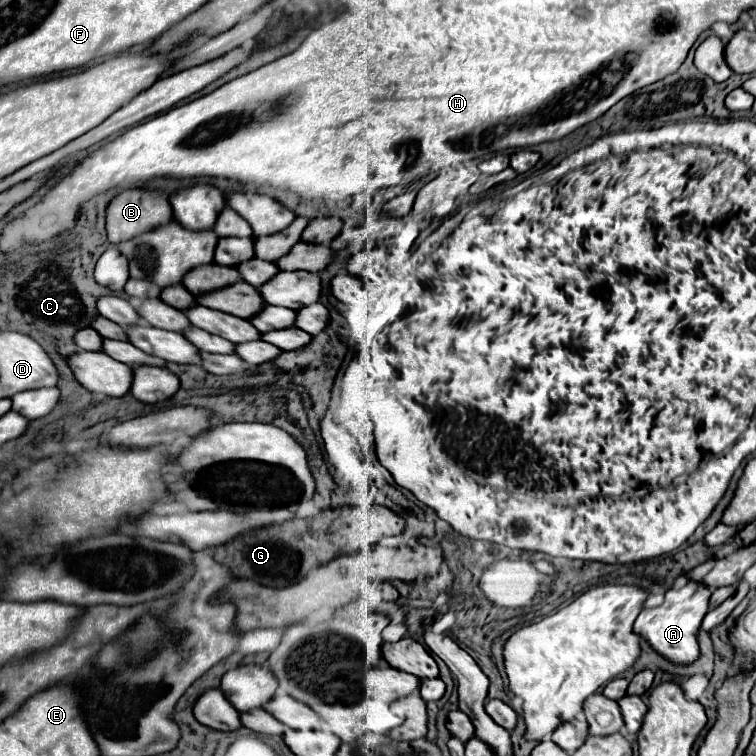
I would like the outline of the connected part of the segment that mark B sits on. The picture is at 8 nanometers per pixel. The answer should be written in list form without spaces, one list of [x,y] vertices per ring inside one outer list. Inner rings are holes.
[[[127,188],[127,190],[121,190],[107,204],[107,234],[109,234],[111,244],[129,240],[129,238],[133,238],[137,234],[143,234],[145,230],[151,230],[151,228],[157,228],[161,224],[167,224],[169,220],[173,220],[173,212],[171,212],[167,194],[159,192],[159,190]]]

